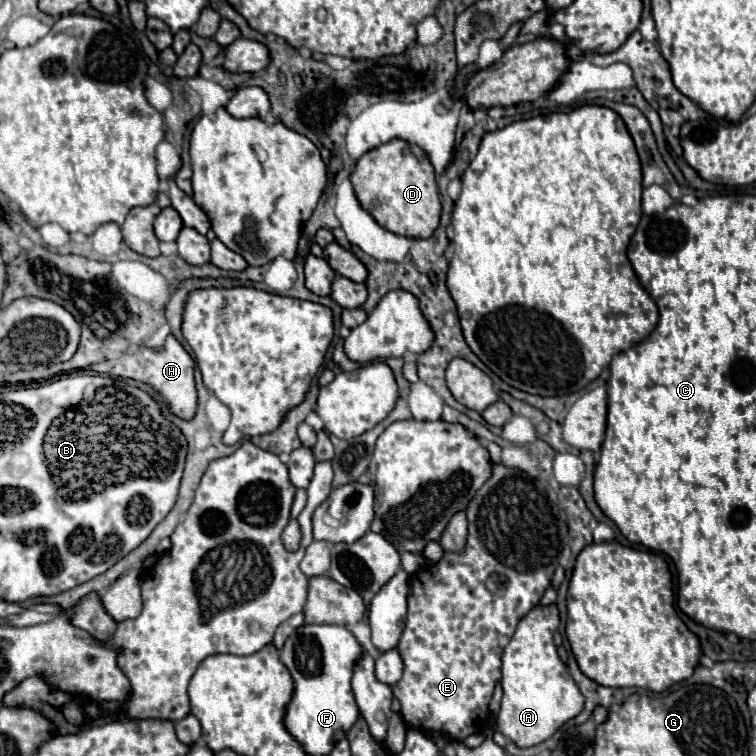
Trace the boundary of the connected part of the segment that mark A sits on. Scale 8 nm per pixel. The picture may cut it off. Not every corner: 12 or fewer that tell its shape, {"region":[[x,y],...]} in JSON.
{"region":[[555,604],[503,650],[495,730],[529,748],[583,710],[559,660]]}

